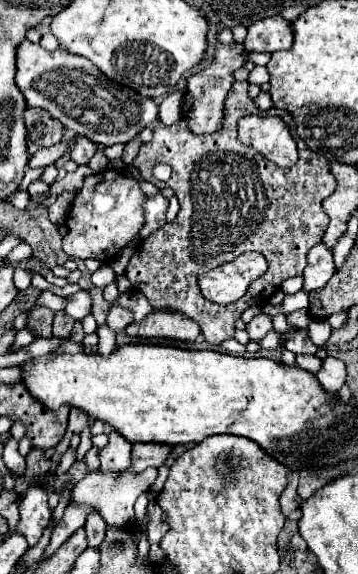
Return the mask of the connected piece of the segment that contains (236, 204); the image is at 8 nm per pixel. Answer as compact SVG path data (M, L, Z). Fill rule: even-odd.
M235 82L235 84L231 86L231 94L227 96L227 102L225 102L225 106L223 106L223 126L221 126L215 134L203 134L203 136L191 134L191 128L187 126L187 122L183 122L183 118L177 120L177 122L171 124L171 126L155 126L151 142L141 144L139 154L137 154L137 158L133 160L133 164L141 170L141 174L143 174L143 178L145 178L147 182L151 182L151 184L155 184L155 186L159 186L159 188L167 188L167 186L169 186L169 188L175 190L175 196L179 198L179 204L181 204L181 212L179 212L179 216L177 216L173 222L165 224L163 228L159 228L155 234L151 234L147 240L143 240L143 242L137 246L137 250L133 252L133 256L131 256L129 264L127 264L125 276L129 278L129 282L133 284L135 290L139 290L139 292L143 292L143 294L147 296L147 300L149 300L149 304L151 304L153 308L169 308L169 310L179 310L179 312L183 312L187 318L195 320L195 322L201 326L201 332L203 332L205 340L207 340L209 344L217 344L217 346L219 346L223 340L233 338L233 334L235 334L235 326L233 326L233 324L235 324L235 320L241 316L243 310L247 310L247 308L253 306L253 304L263 304L269 294L275 294L275 292L279 290L279 286L281 286L283 280L287 280L287 278L291 278L291 276L301 276L301 274L303 274L303 268L307 266L307 252L309 252L315 244L321 242L323 232L325 232L325 228L327 228L327 224L329 224L329 218L327 218L327 214L323 212L321 204L323 204L323 200L335 190L335 178L333 178L333 174L331 174L331 170L329 170L327 158L323 158L323 154L317 154L317 152L313 152L313 150L307 150L307 144L305 144L301 138L295 138L297 148L299 148L299 160L297 160L297 164L291 166L291 168L279 168L279 166L275 166L273 162L265 160L261 154L257 154L257 150L253 150L251 146L245 146L245 144L239 142L239 138L237 138L237 120L239 120L241 116L247 116L247 114L261 114L261 116L265 114L265 116L269 116L267 112L257 110L257 106L253 104L253 100L247 96L247 86L249 86L247 82ZM159 162L169 164L169 166L173 168L173 174L171 174L171 178L169 178L167 182L159 182L159 180L153 176L153 166L159 164ZM243 250L261 252L261 254L267 258L267 262L269 262L269 270L267 270L259 280L255 280L255 282L251 284L251 288L247 290L247 294L245 294L243 298L239 298L237 302L231 302L231 304L227 304L227 306L219 306L219 304L207 302L207 300L203 298L199 286L197 286L197 274L203 274L203 272L207 272L207 270L211 270L211 268L215 268L215 266L221 266L221 264L225 264L225 262L237 258Z

